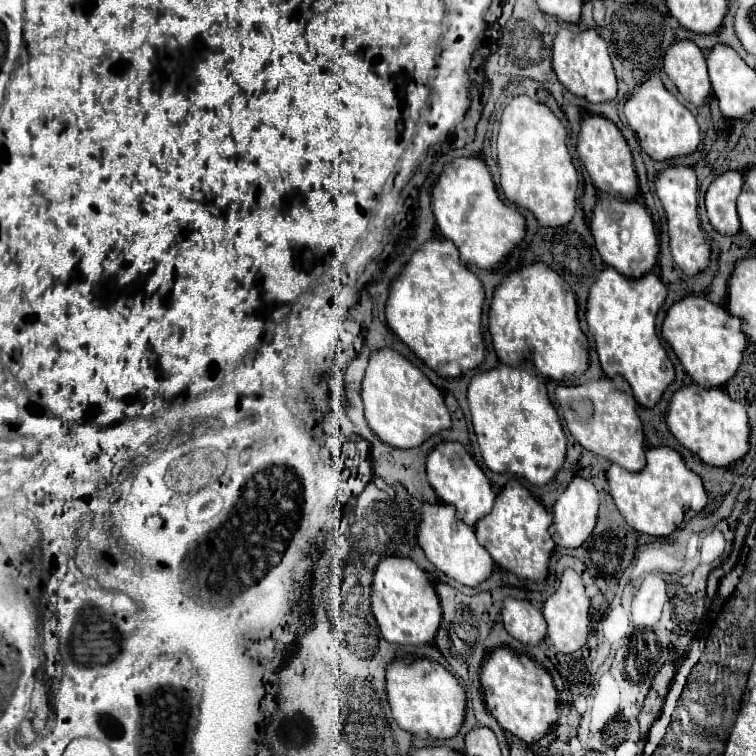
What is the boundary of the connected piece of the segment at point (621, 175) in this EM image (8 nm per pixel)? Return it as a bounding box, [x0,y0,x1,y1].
[577,113,637,199]

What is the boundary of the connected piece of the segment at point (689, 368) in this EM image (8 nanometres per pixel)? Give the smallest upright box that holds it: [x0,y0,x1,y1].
[661,295,747,387]

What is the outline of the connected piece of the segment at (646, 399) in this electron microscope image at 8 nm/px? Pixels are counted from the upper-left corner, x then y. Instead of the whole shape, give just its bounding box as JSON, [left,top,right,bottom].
[585,267,675,407]

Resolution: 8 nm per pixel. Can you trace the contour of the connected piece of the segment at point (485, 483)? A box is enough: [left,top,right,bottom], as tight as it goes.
[427,441,495,527]

